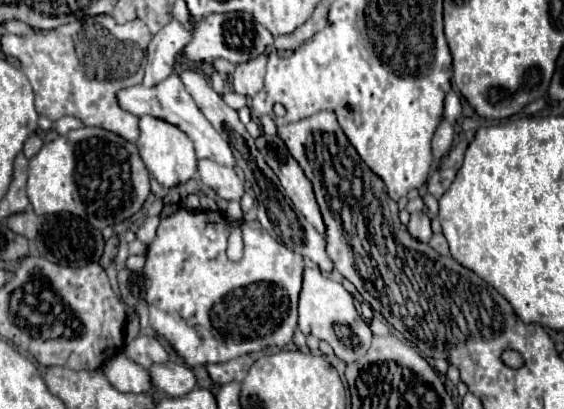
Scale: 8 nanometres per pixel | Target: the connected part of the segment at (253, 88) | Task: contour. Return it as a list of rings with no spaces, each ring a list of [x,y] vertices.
[[[266,53],[250,59],[248,63],[236,65],[236,71],[232,75],[234,91],[240,93],[240,95],[244,95],[244,97],[256,95],[262,89],[266,65],[268,65],[268,55]]]

